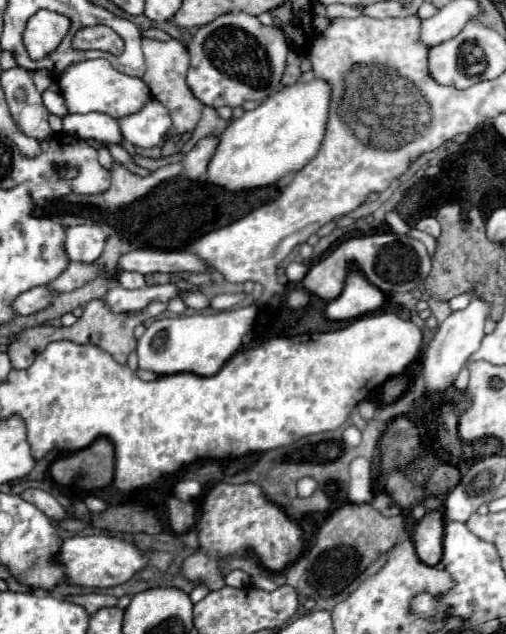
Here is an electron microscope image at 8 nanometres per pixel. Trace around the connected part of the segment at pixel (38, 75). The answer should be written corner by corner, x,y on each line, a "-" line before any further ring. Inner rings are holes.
35,70
33,72
33,80
35,80
35,86
37,86
39,92
47,90
49,84
53,82
53,78
51,78
51,74
47,74
47,70

